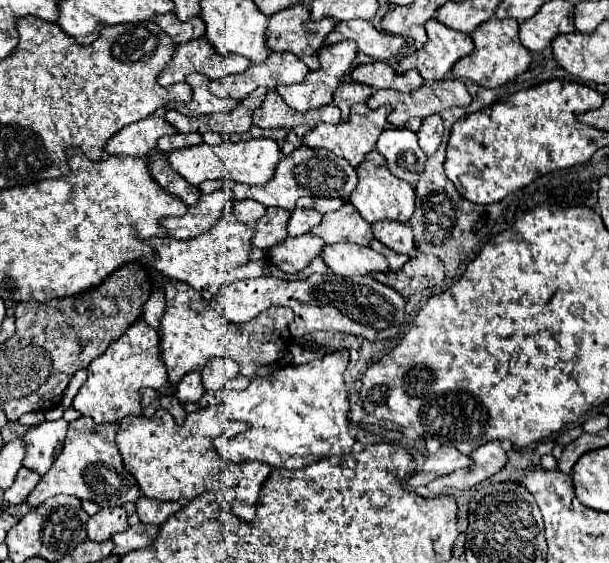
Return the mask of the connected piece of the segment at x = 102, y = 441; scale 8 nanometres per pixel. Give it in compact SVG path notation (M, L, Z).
M79 417L69 423L67 439L63 443L63 451L53 461L51 469L41 477L37 487L29 493L27 505L39 507L45 499L55 495L73 495L77 499L95 501L99 507L123 505L127 501L137 503L141 497L139 485L135 477L125 469L123 459L119 455L119 447L115 443L119 425L97 425L91 417Z

